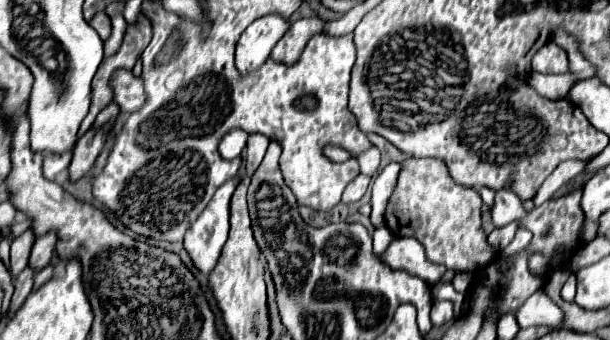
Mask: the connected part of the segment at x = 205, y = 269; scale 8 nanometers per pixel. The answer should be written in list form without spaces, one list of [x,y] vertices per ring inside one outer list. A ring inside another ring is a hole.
[[[232,178],[226,184],[222,184],[216,190],[216,196],[202,212],[202,216],[198,216],[198,220],[188,228],[184,236],[184,248],[192,258],[194,266],[204,276],[208,276],[214,270],[220,258],[220,250],[228,238],[228,228],[230,228],[228,204],[238,182],[240,178]]]

